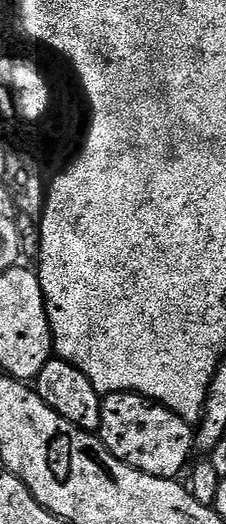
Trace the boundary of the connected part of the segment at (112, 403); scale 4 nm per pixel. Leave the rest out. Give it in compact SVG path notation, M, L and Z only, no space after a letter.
M110 392L100 401L98 440L103 447L104 444L108 447L106 452L112 460L121 460L163 480L176 480L189 463L188 455L194 452L194 428L188 422L185 417L135 392Z

